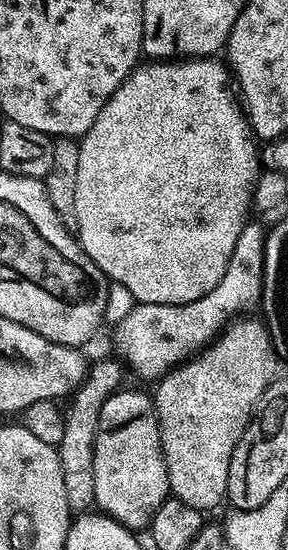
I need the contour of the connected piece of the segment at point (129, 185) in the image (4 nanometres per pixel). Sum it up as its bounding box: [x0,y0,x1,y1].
[74,57,262,305]

